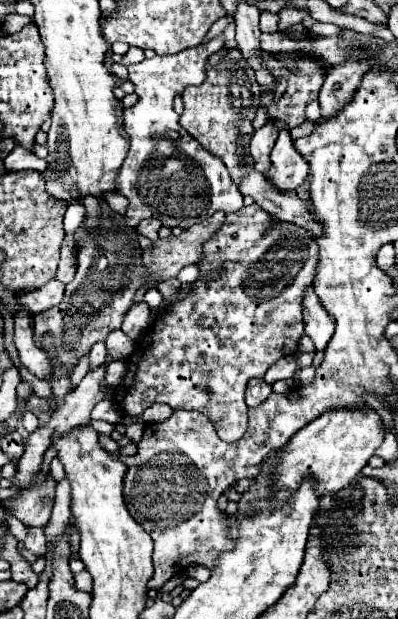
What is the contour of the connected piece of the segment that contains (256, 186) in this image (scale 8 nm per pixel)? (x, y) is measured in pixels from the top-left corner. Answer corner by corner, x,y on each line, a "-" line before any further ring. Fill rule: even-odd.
252,171
246,181
240,185
242,195
250,195
264,211
278,217
280,221
294,223
298,227
304,227
312,231
314,237
322,237
322,225
314,219
312,211
308,209
306,201
298,199
294,193
282,193
274,185
266,181
266,177
258,171

